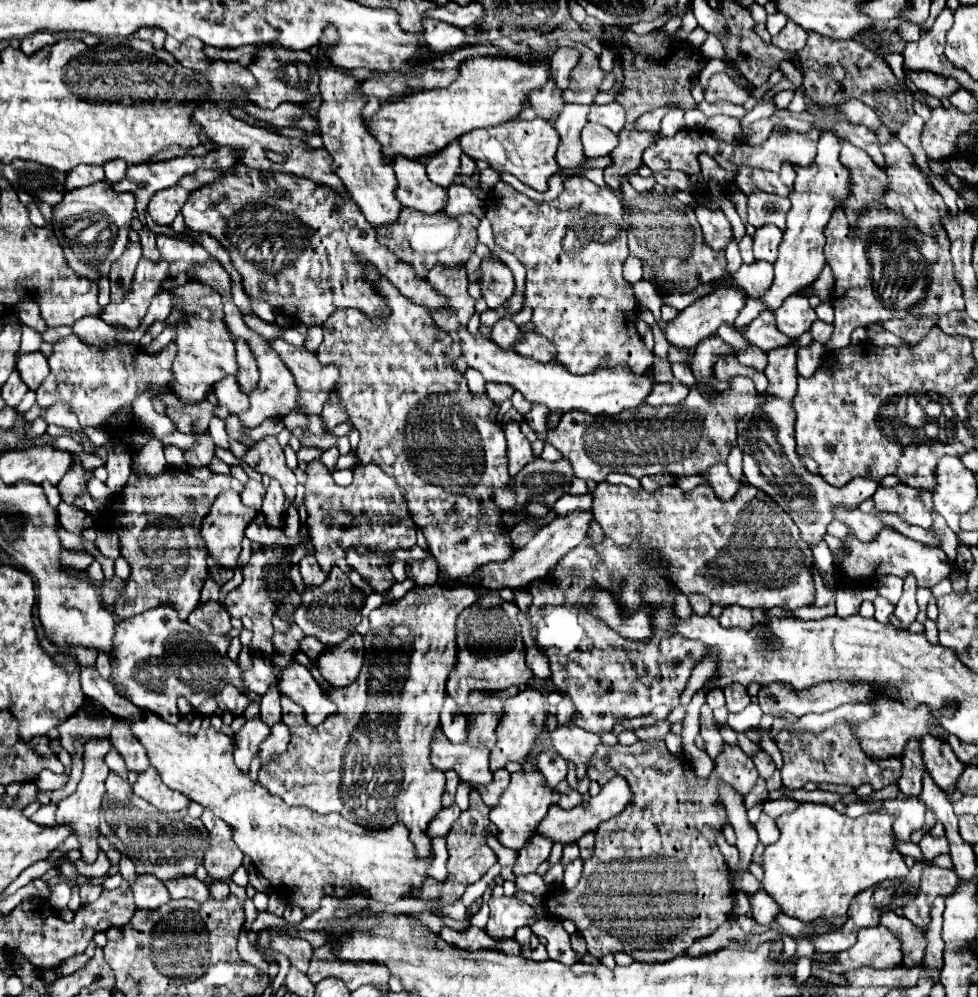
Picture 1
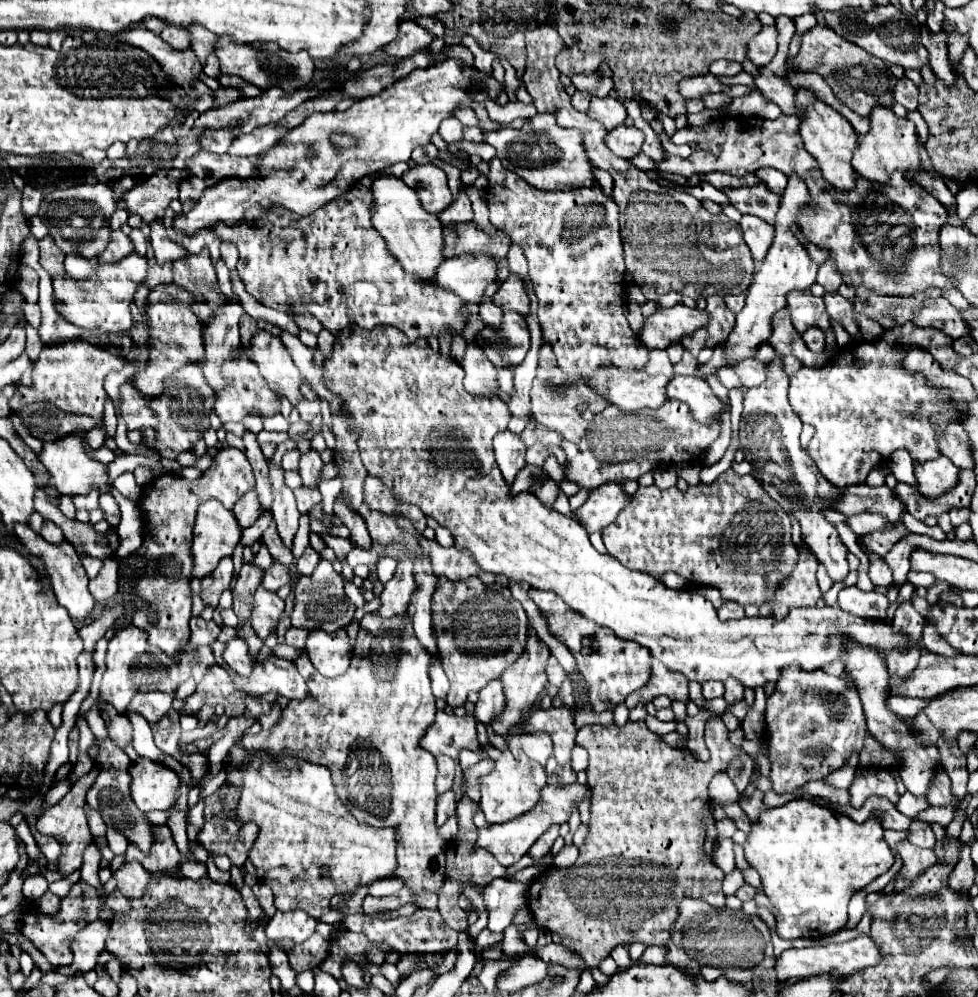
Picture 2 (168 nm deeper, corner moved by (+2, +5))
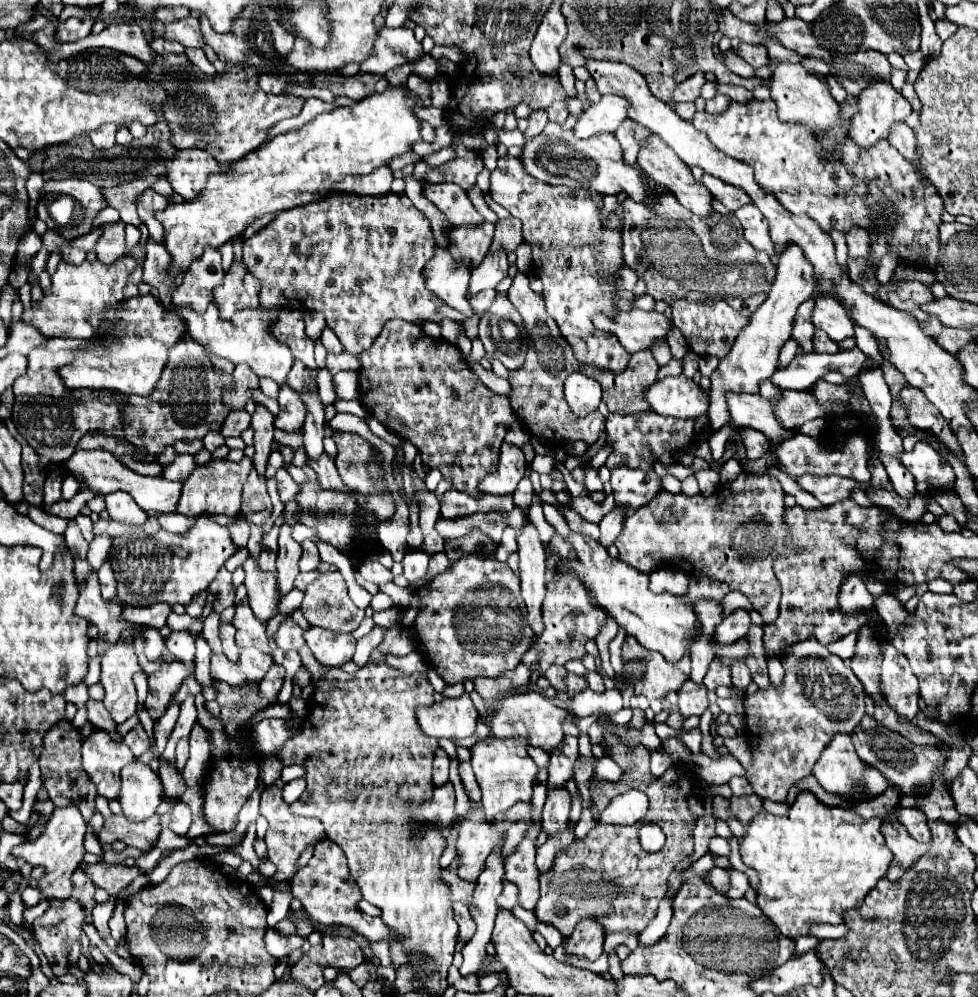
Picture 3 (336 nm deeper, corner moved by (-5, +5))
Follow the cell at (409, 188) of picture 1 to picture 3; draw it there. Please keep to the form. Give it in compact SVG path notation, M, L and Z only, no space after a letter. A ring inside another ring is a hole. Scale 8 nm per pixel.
M424 183L424 197L434 203L450 225L480 225L484 219L474 209L466 191L456 183Z

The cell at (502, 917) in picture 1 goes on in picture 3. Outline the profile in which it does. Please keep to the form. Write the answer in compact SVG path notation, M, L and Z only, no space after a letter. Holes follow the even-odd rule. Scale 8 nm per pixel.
M504 881L504 891L498 897L498 907L512 911L516 905L518 905L518 887L510 881Z

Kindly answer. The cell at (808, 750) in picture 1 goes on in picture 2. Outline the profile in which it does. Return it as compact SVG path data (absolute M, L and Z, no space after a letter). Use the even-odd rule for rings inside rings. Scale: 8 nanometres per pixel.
M797 665L785 667L781 679L777 681L777 689L767 697L765 709L765 735L761 741L769 749L771 761L771 785L775 793L793 793L797 787L809 783L811 779L825 779L827 773L837 771L843 763L849 761L853 751L864 748L867 726L864 712L861 711L861 699L857 699L857 691L849 687L843 679L823 673L815 669L811 673L801 671Z

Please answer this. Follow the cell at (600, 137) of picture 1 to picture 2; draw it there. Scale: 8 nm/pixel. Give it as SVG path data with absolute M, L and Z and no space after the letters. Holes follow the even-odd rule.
M617 127L613 131L609 131L607 135L607 145L613 153L617 153L623 159L633 159L641 153L641 145L643 145L645 135L637 129L637 127Z

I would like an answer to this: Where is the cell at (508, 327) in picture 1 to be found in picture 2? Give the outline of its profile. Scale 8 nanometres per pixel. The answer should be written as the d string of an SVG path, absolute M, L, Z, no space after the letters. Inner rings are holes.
M483 295L481 297L481 303L479 303L479 317L485 325L493 327L493 329L499 329L501 327L501 319L503 319L503 311L493 303L491 297Z

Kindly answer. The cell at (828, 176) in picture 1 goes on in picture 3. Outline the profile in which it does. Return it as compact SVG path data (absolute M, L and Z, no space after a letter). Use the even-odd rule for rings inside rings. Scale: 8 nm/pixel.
M788 247L788 251L784 251L784 255L780 255L776 263L776 279L766 301L752 313L750 323L740 331L732 349L726 353L726 357L720 359L716 371L710 377L712 389L708 419L712 429L720 429L730 421L730 413L726 407L726 391L758 393L758 381L768 379L776 371L778 351L784 345L784 341L788 341L792 335L796 309L802 301L808 301L812 297L812 289L816 291L812 265L804 259L804 255L800 255L800 247Z

